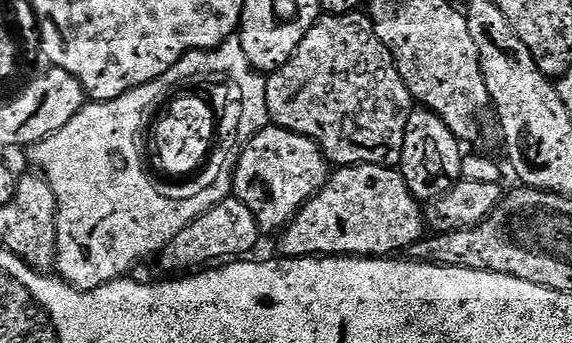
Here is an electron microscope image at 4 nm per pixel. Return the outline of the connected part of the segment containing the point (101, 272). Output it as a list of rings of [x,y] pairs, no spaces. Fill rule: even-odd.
[[[232,38],[213,49],[205,51],[186,52],[161,78],[139,88],[121,94],[121,98],[88,102],[83,105],[80,112],[69,122],[69,126],[61,126],[57,134],[48,140],[34,145],[35,164],[40,173],[47,177],[49,186],[53,186],[53,194],[57,202],[55,214],[55,262],[57,272],[62,279],[74,288],[88,292],[94,288],[105,286],[110,280],[117,280],[128,275],[127,272],[134,264],[142,260],[158,257],[159,252],[169,242],[176,240],[188,226],[201,214],[205,214],[213,206],[232,195],[234,188],[232,178],[235,176],[235,166],[239,161],[240,148],[247,144],[262,129],[268,125],[267,82],[262,75],[256,74],[245,58],[245,50],[238,38]],[[223,74],[231,78],[229,92],[230,104],[225,110],[228,114],[221,114],[217,122],[217,142],[213,157],[204,165],[203,172],[215,176],[215,181],[208,188],[187,196],[184,200],[174,200],[171,196],[162,196],[159,188],[147,177],[147,168],[143,165],[143,156],[139,153],[139,131],[143,128],[143,115],[147,108],[151,108],[163,92],[170,90],[174,84],[182,80],[191,80],[194,76],[211,76]]]

